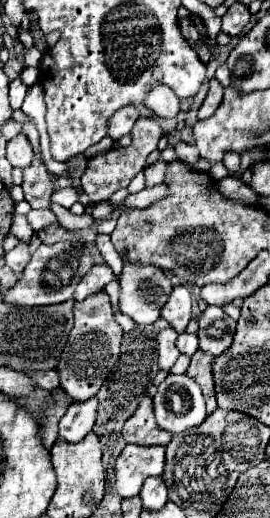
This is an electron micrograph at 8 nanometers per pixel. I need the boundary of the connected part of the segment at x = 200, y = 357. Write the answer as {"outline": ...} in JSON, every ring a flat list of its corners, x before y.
{"outline":[[196,351,194,357,192,357,192,363,186,371,186,375,190,375,200,387,202,387,202,393,204,393,204,399,206,399,206,409,208,413,212,413,216,409,216,395,214,395,214,377,212,377,212,363,214,363,214,357,212,355,206,355,204,351]]}

